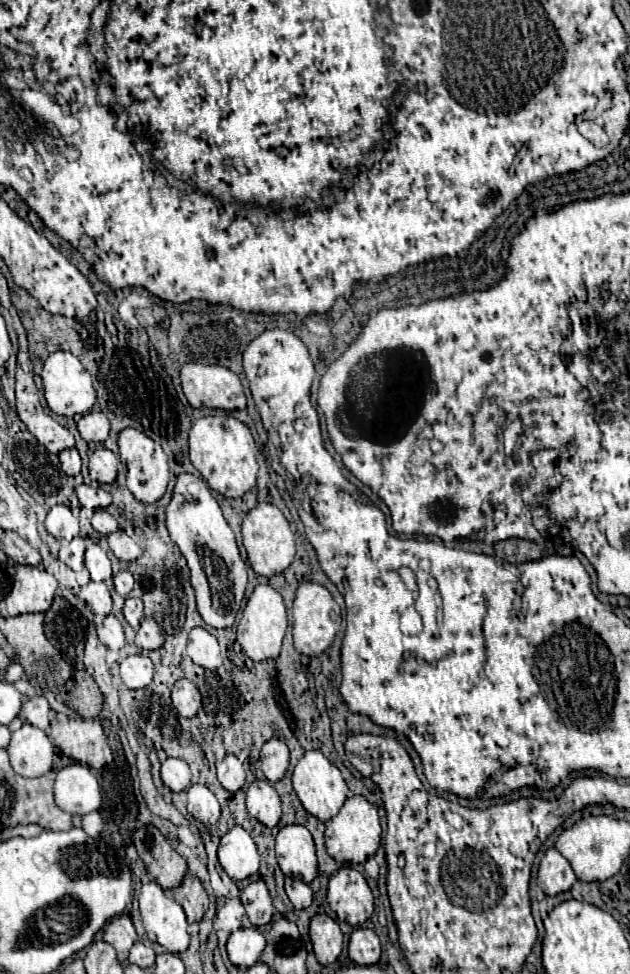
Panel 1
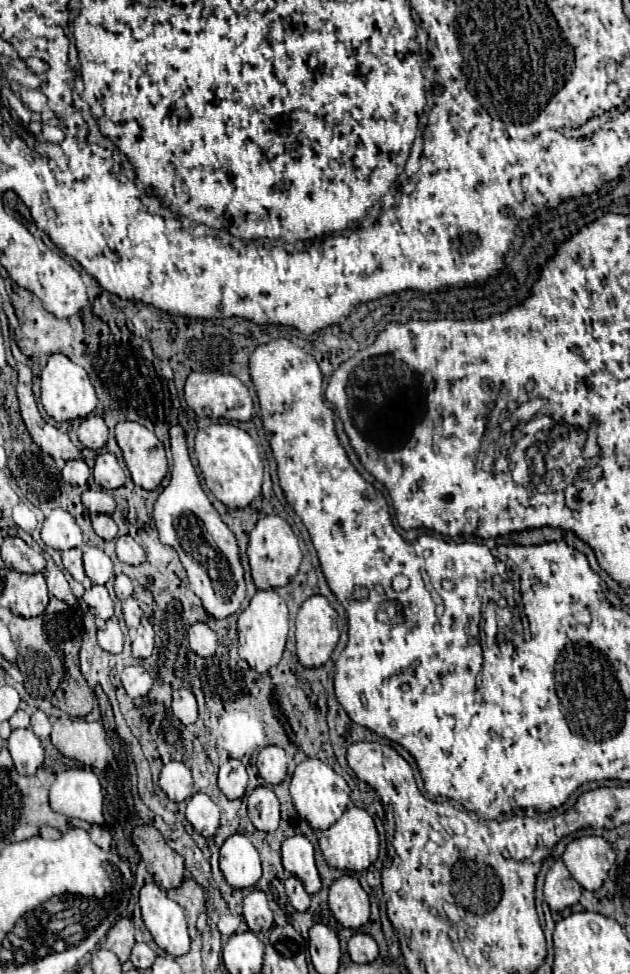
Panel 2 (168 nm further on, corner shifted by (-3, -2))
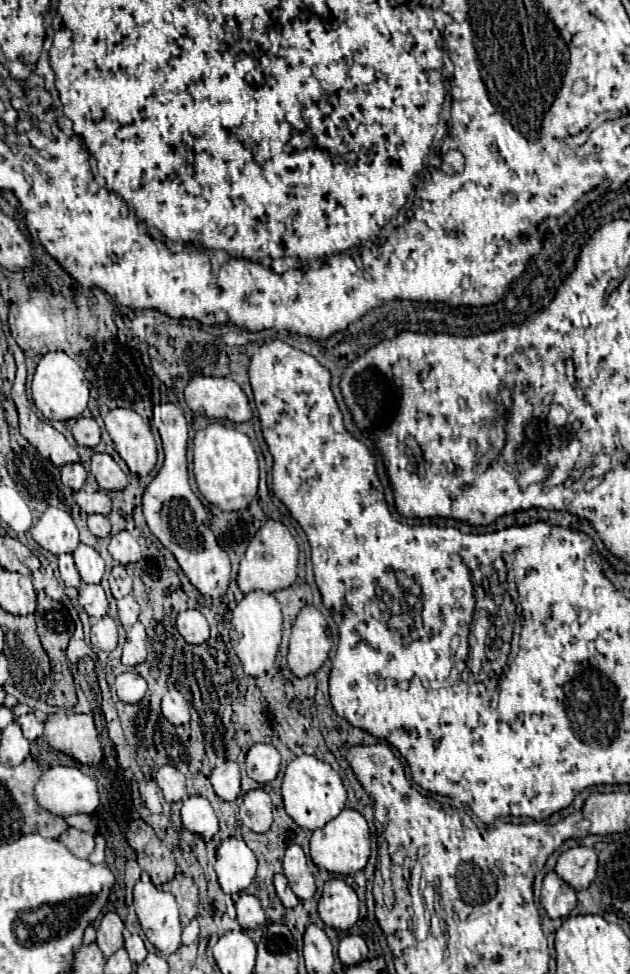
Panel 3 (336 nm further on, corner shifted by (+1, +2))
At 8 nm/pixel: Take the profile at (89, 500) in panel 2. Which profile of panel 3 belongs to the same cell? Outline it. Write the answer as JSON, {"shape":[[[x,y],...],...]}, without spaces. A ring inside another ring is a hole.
{"shape":[[[97,489],[97,491],[77,491],[75,493],[75,501],[77,505],[81,507],[81,511],[85,513],[101,513],[101,515],[107,515],[111,511],[111,499],[107,497],[107,493],[103,489]]]}

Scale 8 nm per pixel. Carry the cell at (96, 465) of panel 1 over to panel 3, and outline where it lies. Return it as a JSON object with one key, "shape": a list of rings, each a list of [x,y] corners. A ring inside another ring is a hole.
{"shape":[[[95,453],[91,457],[91,475],[105,491],[121,491],[127,485],[127,475],[111,459],[109,453]]]}

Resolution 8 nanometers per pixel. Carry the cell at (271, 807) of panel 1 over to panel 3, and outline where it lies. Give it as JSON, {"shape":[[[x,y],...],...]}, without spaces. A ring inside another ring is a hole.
{"shape":[[[253,789],[243,795],[243,805],[239,813],[243,825],[247,825],[255,833],[265,833],[273,823],[271,797],[263,789]]]}

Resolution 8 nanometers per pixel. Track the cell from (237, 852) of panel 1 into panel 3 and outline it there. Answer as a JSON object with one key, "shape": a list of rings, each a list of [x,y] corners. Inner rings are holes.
{"shape":[[[229,837],[217,849],[215,871],[225,893],[239,893],[255,879],[257,857],[243,839]]]}

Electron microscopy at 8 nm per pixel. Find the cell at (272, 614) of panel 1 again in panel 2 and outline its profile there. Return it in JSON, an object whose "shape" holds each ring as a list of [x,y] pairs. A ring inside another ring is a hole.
{"shape":[[[273,589],[257,591],[249,601],[247,609],[237,619],[237,635],[239,635],[239,655],[255,669],[257,673],[265,673],[281,661],[285,641],[287,641],[287,605],[283,597],[279,597]]]}

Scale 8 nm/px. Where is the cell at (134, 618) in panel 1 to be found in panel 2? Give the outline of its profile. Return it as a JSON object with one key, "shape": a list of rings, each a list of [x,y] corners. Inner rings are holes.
{"shape":[[[129,597],[127,601],[123,601],[123,619],[125,619],[125,625],[131,629],[131,627],[137,627],[139,621],[143,617],[143,611],[139,607],[139,601],[135,597]]]}

